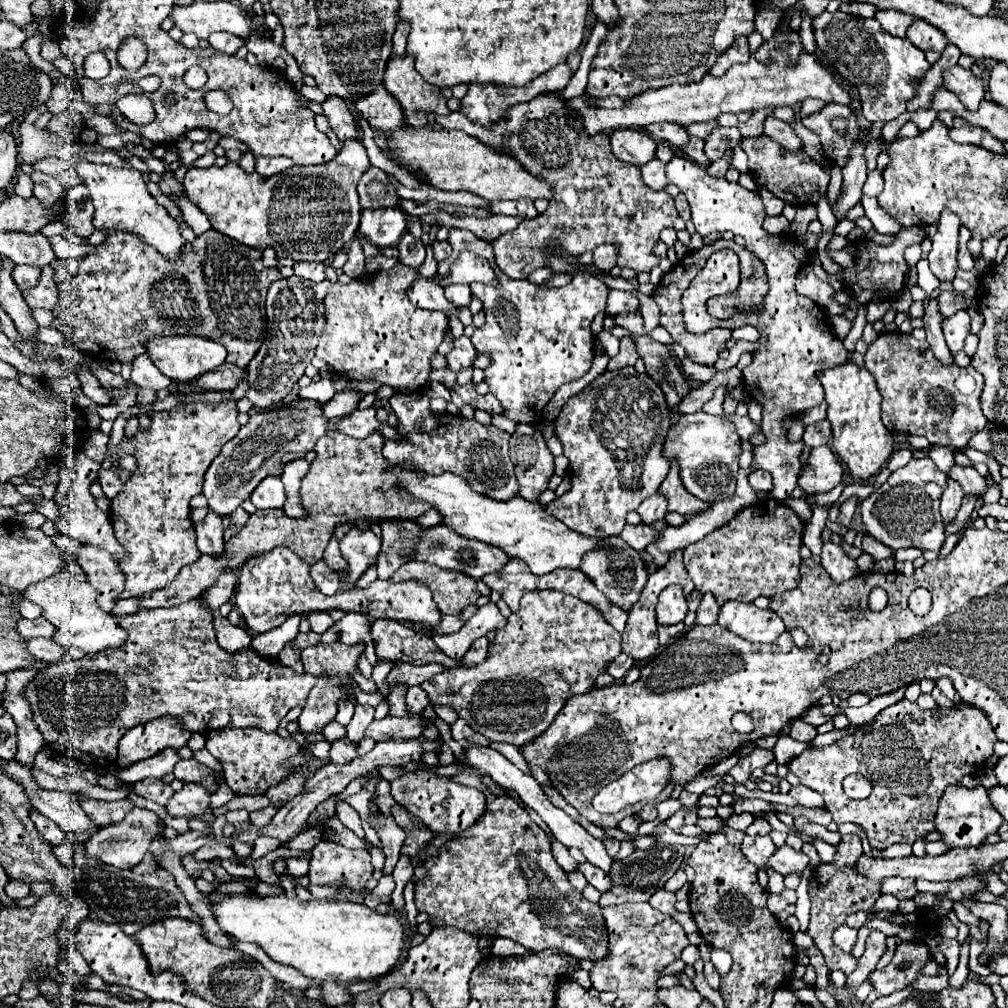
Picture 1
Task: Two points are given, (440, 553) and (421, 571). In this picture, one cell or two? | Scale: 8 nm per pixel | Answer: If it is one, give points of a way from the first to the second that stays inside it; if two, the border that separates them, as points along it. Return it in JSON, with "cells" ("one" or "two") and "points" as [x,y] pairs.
{"cells":"two","points":[[410,561],[428,562],[445,570],[460,572],[462,575],[469,576],[469,578],[474,578],[477,581]]}

